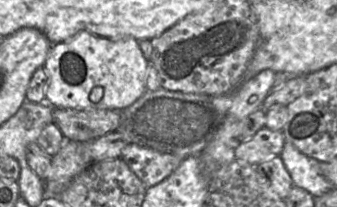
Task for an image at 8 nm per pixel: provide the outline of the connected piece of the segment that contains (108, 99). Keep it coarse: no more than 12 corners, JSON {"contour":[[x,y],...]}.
{"contour":[[80,32],[43,66],[53,108],[124,110],[147,91],[138,40]]}

